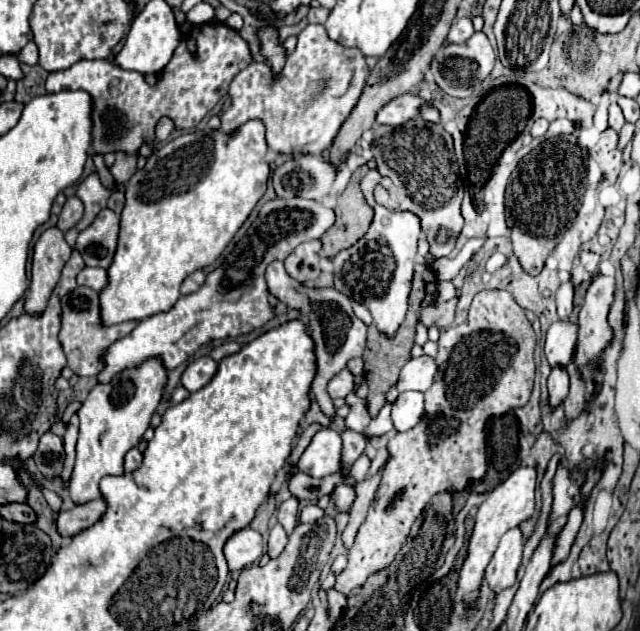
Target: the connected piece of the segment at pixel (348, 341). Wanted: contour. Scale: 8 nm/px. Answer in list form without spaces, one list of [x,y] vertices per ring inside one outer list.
[[[274,261],[268,265],[266,283],[268,283],[268,291],[274,297],[278,297],[288,307],[298,307],[302,311],[302,319],[310,325],[310,335],[312,335],[314,345],[316,345],[316,361],[318,361],[318,373],[316,373],[314,383],[312,383],[312,393],[316,397],[316,403],[320,405],[320,411],[330,419],[330,423],[334,423],[336,409],[334,409],[332,399],[326,391],[326,385],[336,373],[340,373],[346,367],[346,363],[352,357],[360,357],[364,353],[366,325],[354,315],[352,301],[346,295],[342,295],[336,289],[308,289],[308,287],[304,287],[302,283],[294,281],[286,273],[282,261]]]

